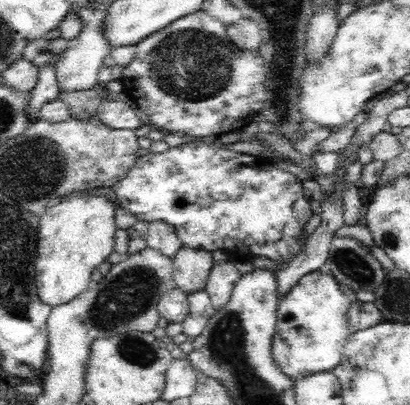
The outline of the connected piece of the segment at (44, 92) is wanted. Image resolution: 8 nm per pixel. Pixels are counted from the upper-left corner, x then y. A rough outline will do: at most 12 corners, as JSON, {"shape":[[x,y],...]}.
{"shape":[[40,67],[38,81],[29,92],[24,111],[30,122],[42,105],[58,98],[56,68]]}

